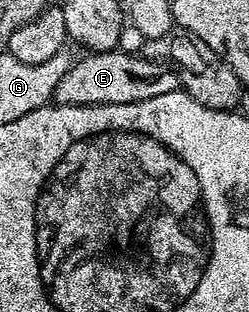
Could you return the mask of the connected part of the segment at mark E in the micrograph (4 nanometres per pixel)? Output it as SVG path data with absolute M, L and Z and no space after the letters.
M122 48L90 52L75 61L64 74L64 80L54 90L53 101L60 106L103 106L132 104L164 96L164 92L179 89L178 73L165 62L144 58L141 53L125 54Z

